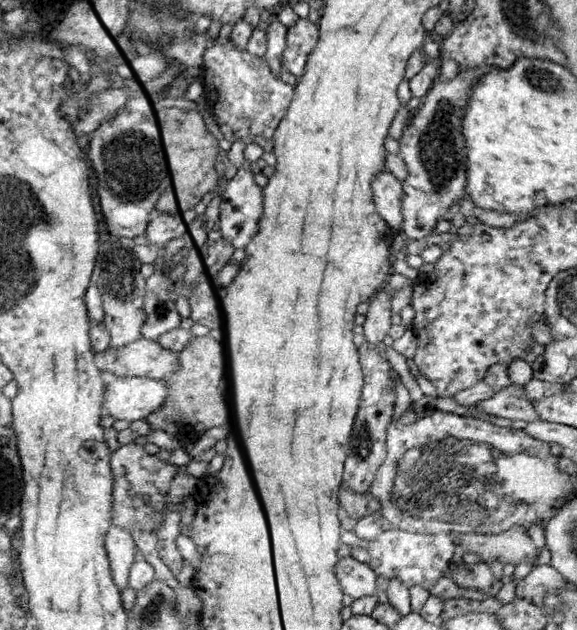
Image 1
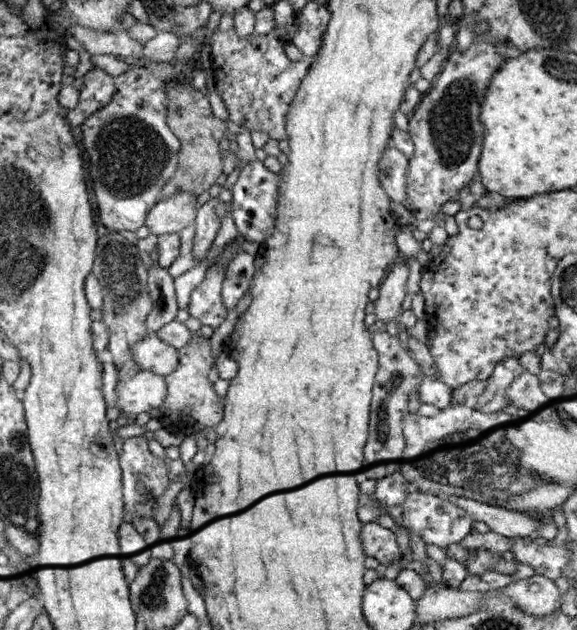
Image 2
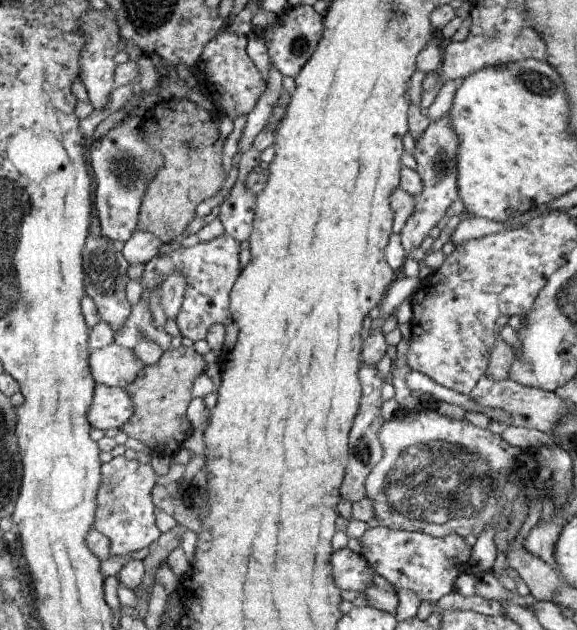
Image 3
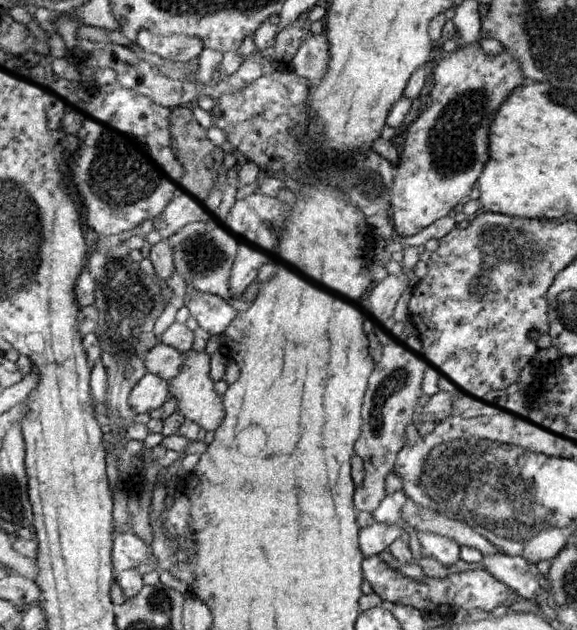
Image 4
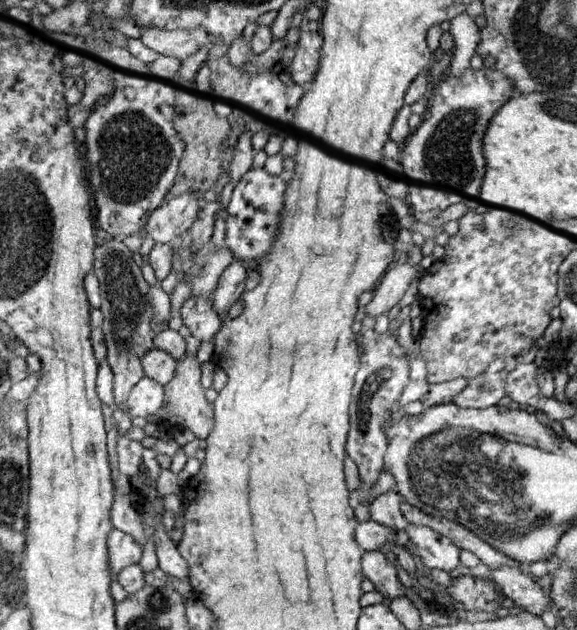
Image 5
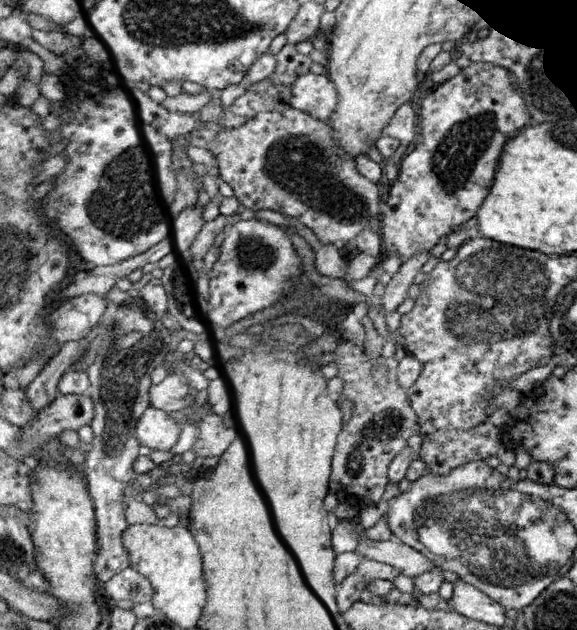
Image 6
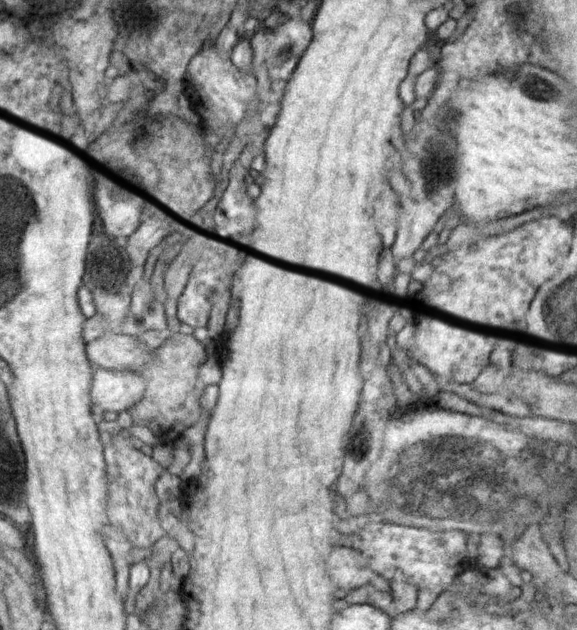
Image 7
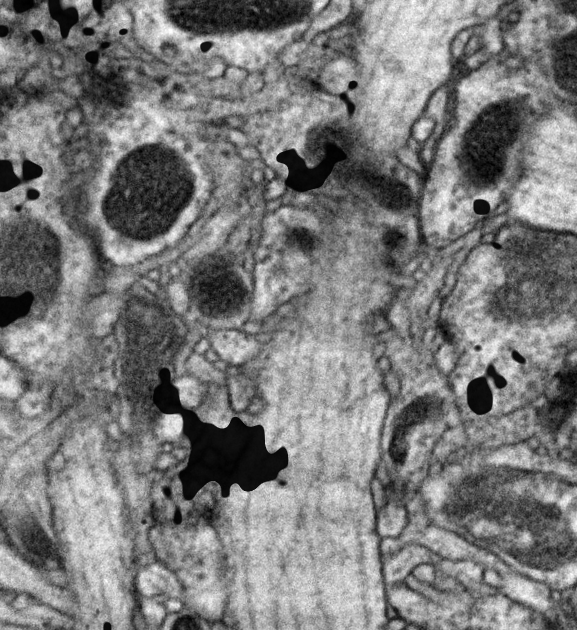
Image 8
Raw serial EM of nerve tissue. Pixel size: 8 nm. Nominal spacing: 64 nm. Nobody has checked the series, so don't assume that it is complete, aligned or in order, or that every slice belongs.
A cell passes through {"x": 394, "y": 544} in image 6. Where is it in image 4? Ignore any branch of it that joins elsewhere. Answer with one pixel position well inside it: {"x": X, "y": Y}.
{"x": 422, "y": 519}

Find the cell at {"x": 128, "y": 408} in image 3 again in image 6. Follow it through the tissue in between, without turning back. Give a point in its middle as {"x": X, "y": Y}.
{"x": 158, "y": 431}

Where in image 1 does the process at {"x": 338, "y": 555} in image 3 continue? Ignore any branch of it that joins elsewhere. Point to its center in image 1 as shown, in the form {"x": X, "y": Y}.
{"x": 358, "y": 581}

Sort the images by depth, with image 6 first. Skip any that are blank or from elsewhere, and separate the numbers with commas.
6, 8, 4, 5, 2, 1, 7, 3

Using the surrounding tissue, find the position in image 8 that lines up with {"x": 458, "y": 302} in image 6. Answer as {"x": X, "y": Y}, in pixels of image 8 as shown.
{"x": 496, "y": 285}

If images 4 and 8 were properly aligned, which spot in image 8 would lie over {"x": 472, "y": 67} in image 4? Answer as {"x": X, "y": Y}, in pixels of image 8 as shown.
{"x": 495, "y": 84}

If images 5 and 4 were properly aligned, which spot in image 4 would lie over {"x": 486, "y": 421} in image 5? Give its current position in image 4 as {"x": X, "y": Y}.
{"x": 491, "y": 428}

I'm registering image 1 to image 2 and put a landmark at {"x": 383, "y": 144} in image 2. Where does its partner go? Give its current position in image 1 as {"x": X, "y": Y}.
{"x": 371, "y": 162}

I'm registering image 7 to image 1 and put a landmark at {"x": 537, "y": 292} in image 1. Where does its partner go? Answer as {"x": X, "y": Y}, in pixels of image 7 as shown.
{"x": 522, "y": 305}

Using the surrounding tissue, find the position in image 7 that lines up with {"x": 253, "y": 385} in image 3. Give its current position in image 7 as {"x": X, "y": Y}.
{"x": 252, "y": 378}

